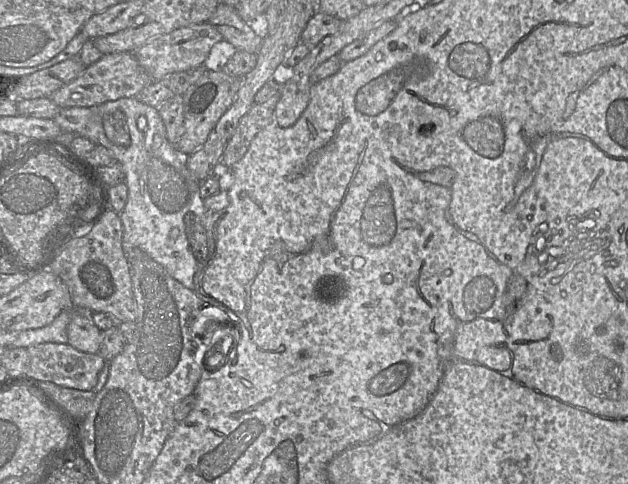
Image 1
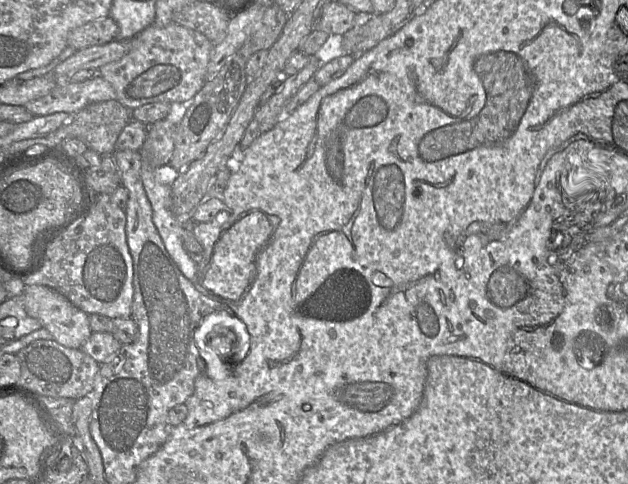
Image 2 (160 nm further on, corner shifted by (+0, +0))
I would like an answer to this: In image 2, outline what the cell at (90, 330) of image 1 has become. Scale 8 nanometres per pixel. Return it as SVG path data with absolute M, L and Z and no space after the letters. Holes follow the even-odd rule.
M31 285L24 289L24 307L27 314L39 320L59 344L72 349L80 349L90 338L93 331L90 328L89 314L85 313L64 295L46 286Z

